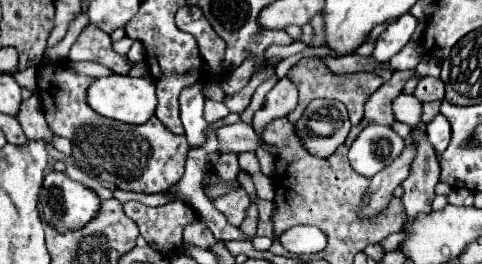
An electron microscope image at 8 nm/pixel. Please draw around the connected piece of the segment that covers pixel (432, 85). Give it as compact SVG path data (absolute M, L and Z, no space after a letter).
M425 77L425 81L417 83L415 97L419 101L443 101L445 99L445 85L437 77Z

